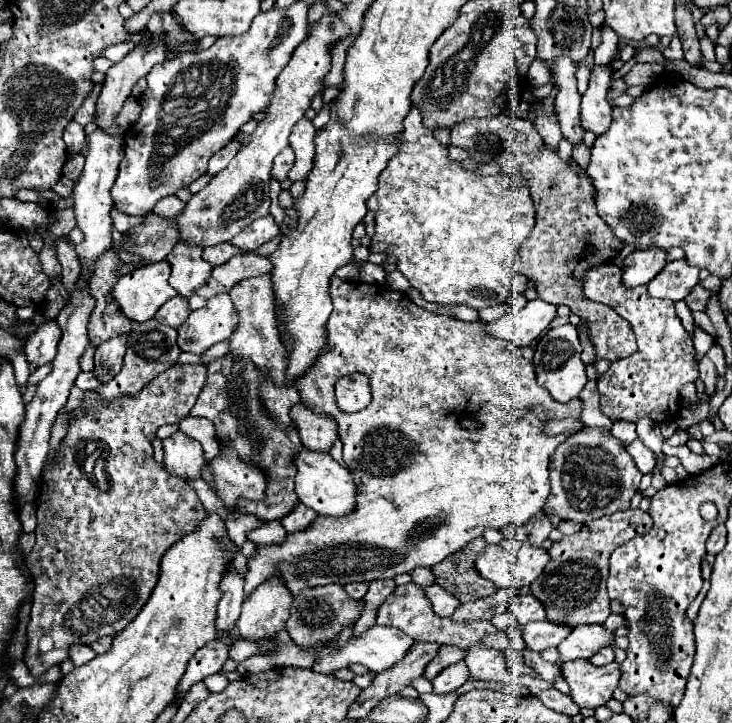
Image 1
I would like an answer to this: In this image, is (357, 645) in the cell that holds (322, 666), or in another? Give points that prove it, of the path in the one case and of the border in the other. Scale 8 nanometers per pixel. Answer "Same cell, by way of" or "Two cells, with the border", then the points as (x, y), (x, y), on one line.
Same cell, by way of (341, 659)

